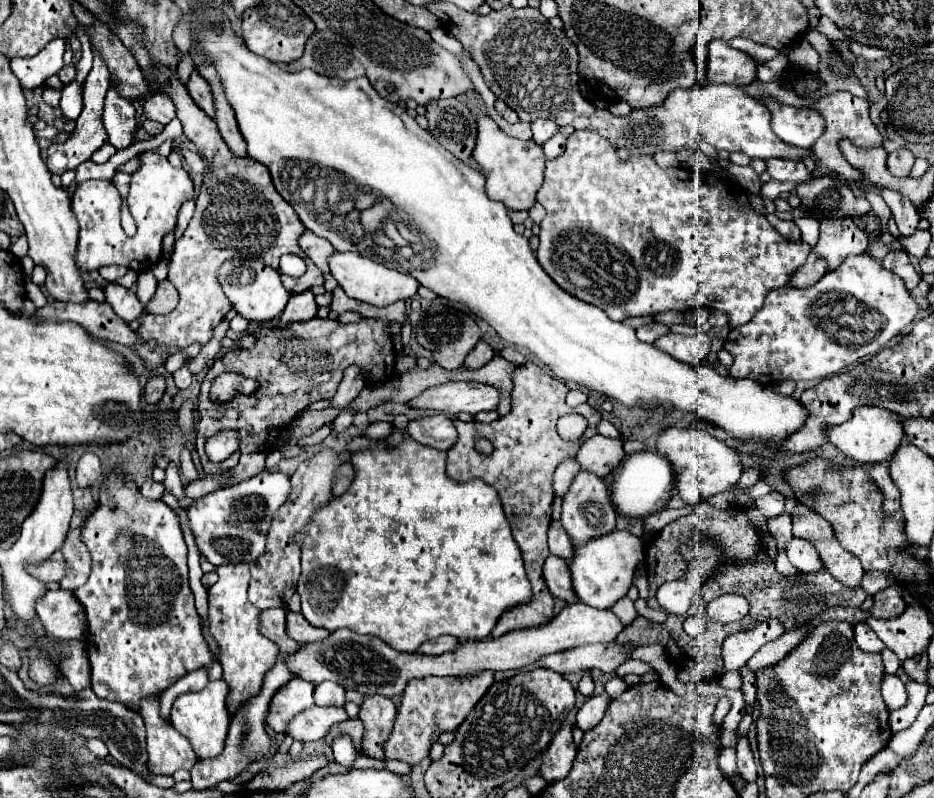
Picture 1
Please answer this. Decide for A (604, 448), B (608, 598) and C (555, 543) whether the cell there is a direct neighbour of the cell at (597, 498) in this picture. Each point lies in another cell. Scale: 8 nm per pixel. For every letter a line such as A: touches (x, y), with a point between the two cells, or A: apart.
A: touches (592, 473)
B: touches (596, 538)
C: touches (567, 534)

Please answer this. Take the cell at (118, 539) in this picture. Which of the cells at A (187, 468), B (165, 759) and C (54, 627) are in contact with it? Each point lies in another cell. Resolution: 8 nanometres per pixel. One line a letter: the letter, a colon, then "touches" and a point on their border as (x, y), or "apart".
A: apart
B: touches (145, 698)
C: touches (85, 614)

